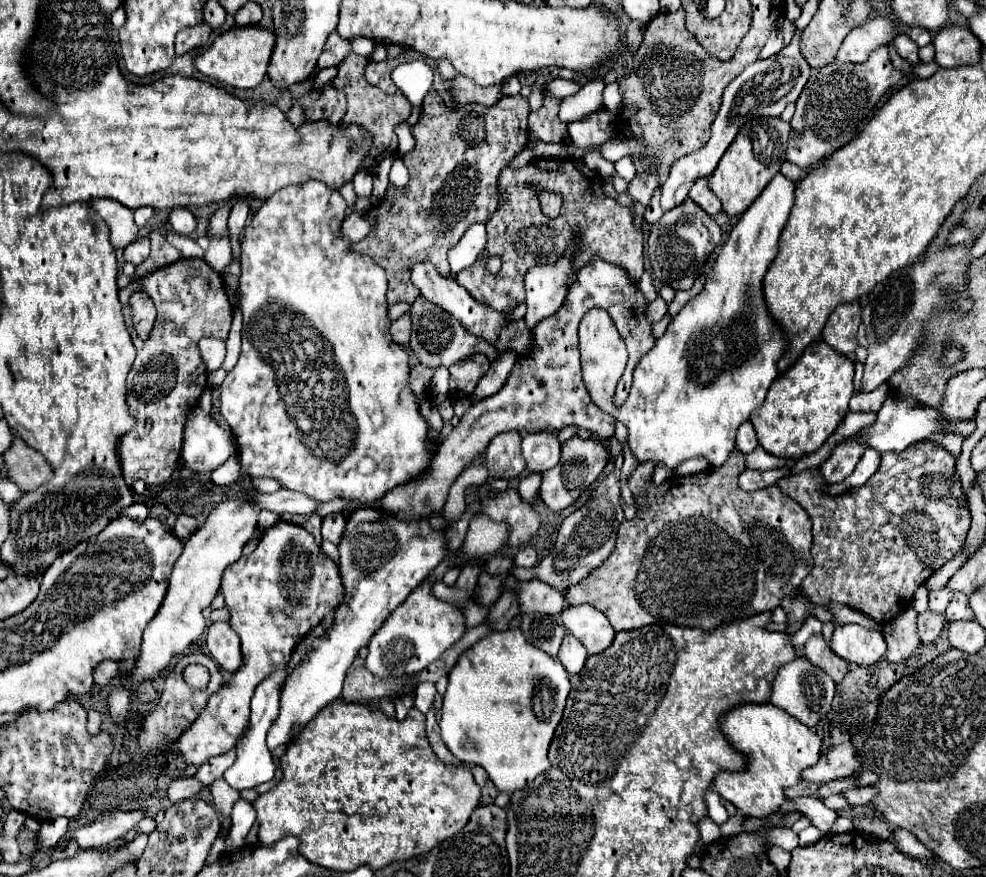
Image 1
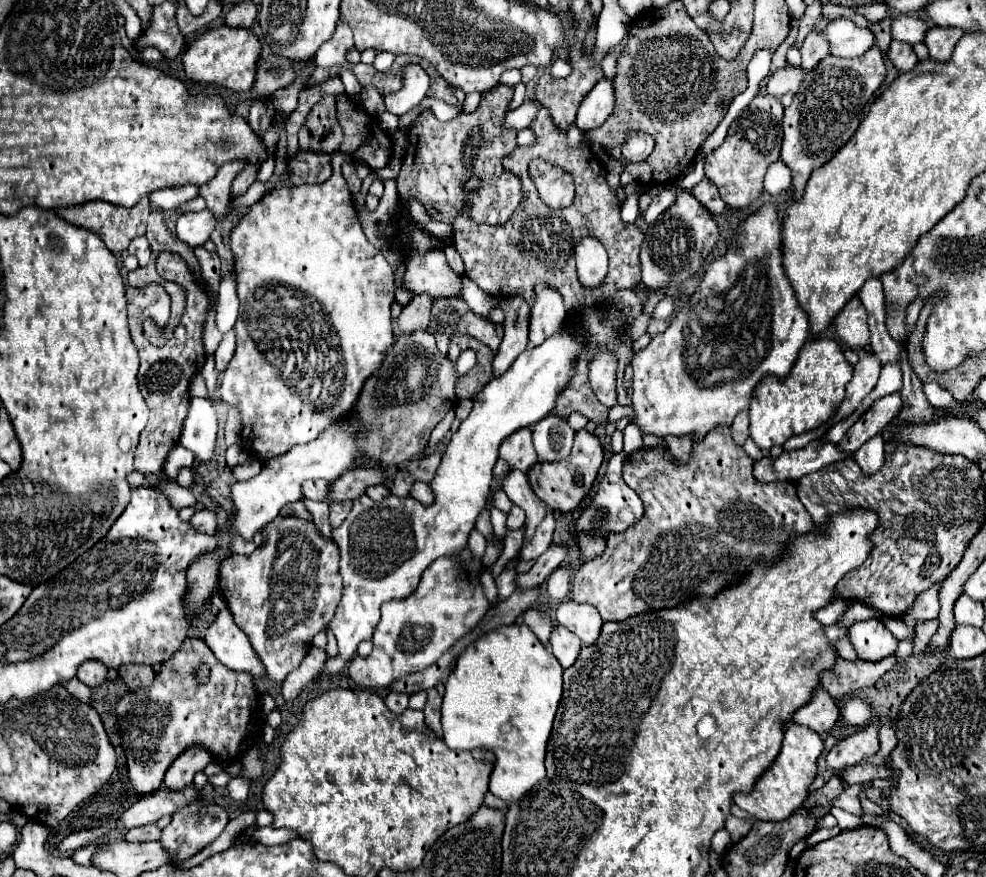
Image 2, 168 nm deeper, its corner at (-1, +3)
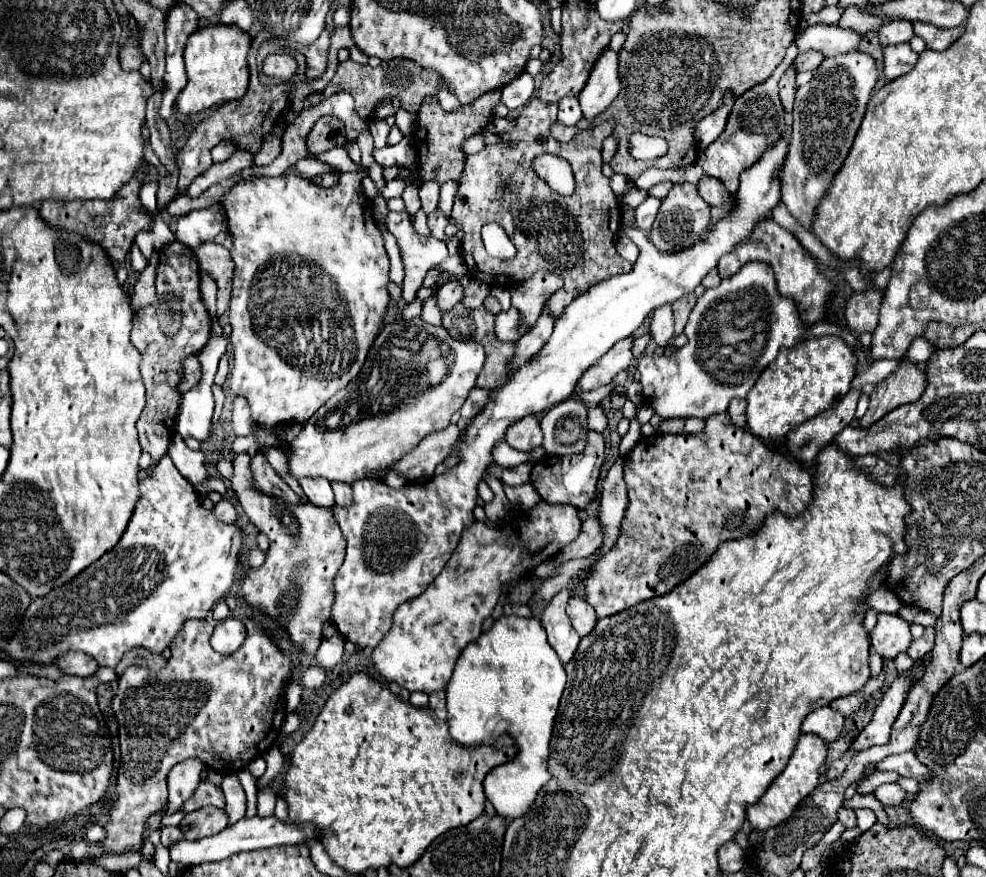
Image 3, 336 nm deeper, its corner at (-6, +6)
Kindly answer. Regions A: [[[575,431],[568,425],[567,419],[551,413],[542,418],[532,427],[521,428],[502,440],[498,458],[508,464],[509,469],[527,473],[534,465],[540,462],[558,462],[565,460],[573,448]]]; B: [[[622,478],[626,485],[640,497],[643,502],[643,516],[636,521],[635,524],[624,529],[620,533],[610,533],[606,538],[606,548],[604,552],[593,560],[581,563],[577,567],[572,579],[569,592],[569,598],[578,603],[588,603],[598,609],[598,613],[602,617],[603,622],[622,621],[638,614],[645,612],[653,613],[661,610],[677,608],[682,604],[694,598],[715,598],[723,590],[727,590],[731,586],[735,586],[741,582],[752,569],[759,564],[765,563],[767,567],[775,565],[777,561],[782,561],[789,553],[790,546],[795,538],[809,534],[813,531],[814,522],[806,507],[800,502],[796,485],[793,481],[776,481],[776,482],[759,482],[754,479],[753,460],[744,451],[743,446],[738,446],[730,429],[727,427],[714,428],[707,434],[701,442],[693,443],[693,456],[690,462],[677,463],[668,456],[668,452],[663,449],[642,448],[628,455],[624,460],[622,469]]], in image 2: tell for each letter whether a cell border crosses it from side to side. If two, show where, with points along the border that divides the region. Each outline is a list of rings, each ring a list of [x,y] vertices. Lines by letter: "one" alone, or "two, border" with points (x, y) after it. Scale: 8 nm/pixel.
A: two, border (532, 427), (532, 444), (539, 460)
B: one

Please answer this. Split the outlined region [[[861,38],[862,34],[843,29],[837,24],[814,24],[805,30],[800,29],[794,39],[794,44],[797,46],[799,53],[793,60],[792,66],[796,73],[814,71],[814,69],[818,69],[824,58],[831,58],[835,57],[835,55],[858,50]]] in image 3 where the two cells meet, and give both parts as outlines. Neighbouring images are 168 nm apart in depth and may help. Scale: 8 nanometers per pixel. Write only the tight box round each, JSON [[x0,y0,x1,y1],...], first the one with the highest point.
[[794,24,862,58],[792,51,824,73]]

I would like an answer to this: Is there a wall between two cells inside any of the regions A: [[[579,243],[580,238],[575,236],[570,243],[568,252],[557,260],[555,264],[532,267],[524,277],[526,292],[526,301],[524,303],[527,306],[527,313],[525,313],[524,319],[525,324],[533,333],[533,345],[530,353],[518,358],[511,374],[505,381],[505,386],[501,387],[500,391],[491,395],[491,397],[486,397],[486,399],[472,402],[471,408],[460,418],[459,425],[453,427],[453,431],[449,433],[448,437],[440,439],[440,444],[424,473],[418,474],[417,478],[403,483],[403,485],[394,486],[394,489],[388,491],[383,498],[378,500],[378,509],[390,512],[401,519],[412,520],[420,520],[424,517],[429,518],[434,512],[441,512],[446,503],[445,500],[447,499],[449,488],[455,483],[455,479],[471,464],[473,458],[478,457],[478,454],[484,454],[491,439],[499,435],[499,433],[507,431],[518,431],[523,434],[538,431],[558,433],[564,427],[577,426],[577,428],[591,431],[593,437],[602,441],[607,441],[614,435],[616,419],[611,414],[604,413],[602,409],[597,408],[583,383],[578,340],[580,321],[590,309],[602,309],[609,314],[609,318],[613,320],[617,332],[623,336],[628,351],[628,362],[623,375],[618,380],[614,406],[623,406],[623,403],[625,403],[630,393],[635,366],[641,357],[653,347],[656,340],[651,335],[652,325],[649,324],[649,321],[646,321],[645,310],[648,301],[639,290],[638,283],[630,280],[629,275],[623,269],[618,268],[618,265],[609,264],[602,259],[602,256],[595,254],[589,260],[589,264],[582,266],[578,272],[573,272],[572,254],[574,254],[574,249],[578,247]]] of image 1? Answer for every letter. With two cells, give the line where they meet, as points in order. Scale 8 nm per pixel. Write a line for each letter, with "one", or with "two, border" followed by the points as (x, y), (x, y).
A: two, border (575, 273), (575, 278), (568, 286), (563, 303), (552, 315), (545, 317), (531, 329)

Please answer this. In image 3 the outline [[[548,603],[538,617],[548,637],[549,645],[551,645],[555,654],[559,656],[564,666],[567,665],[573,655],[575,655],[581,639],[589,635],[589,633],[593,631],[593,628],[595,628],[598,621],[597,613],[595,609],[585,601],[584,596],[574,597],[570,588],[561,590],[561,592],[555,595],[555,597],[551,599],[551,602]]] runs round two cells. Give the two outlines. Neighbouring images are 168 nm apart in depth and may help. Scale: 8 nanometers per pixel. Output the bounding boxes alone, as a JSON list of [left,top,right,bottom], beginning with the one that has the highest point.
[[538,588,582,666],[566,596,597,638]]

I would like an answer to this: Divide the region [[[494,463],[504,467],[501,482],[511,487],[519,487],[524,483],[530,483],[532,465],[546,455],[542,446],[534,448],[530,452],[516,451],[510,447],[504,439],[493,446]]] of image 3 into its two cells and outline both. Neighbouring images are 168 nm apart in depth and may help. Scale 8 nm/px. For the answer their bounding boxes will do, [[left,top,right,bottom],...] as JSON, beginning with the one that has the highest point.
[[492,439,546,468],[500,463,531,487]]

